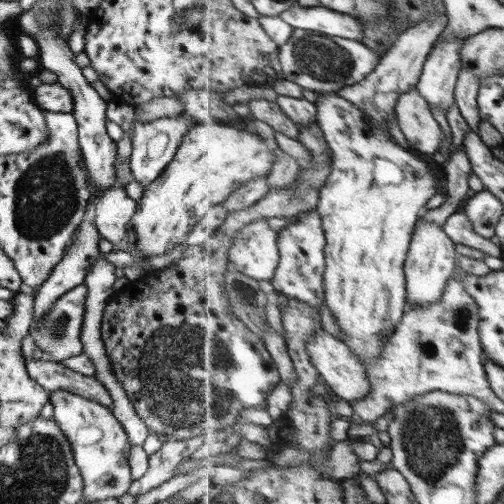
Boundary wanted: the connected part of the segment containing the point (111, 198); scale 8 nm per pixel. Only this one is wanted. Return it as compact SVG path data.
M123 188L96 192L92 198L91 216L102 238L112 242L114 250L129 251L127 224L136 210L136 203Z

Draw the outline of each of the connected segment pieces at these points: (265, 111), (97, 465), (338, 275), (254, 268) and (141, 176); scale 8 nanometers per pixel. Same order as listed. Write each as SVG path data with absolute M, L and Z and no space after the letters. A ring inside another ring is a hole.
M245 98L250 103L250 112L257 120L268 122L276 131L283 132L292 138L298 139L300 131L298 124L283 113L281 104L278 101L271 102L266 99L249 99Z
M69 390L51 392L49 400L53 406L53 420L71 444L84 483L83 500L90 503L124 496L133 481L128 462L132 446L112 409Z
M328 93L322 95L316 100L319 106L319 120L318 124L325 131L325 135L331 144L331 148L334 152L333 157L333 173L328 180L326 186L322 192L320 192L320 204L319 213L323 216L324 226L326 229L328 246L327 252L327 274L326 274L326 287L327 287L327 303L334 313L337 324L342 326L344 331L344 341L347 341L352 348L355 349L355 353L359 356L359 359L368 367L376 360L383 360L383 350L387 345L387 340L394 336L396 330L399 328L399 324L403 323L403 318L407 314L409 304L409 292L407 283L407 258L410 255L411 242L414 238L415 228L419 224L419 220L422 218L424 206L430 202L432 196L440 193L442 187L441 176L437 171L428 167L430 164L418 157L418 155L412 153L413 149L404 148L396 142L394 136L388 133L388 130L377 128L372 123L372 118L368 117L368 113L364 113L364 109L360 108L359 104L354 104L346 97Z
M266 218L249 224L234 240L231 262L256 280L274 280L283 259L279 234Z
M183 114L176 117L162 118L150 123L139 124L134 130L135 145L132 149L130 168L133 172L133 180L140 183L145 191L160 174L169 162L172 162L184 135L196 124L193 118Z

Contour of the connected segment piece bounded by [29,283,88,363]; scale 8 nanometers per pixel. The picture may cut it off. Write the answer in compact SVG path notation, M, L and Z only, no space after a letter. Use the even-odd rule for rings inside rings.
M84 283L69 290L54 301L51 309L41 320L40 328L29 331L30 336L34 339L36 346L43 352L45 358L62 363L63 360L83 352L84 345L82 344L80 333L82 333L87 294L88 287Z

